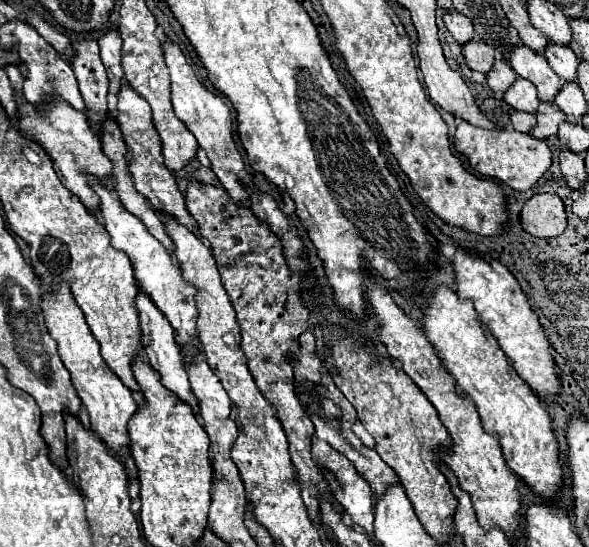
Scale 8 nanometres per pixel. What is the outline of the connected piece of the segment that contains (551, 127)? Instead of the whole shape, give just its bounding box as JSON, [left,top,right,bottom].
[532,104,566,138]

